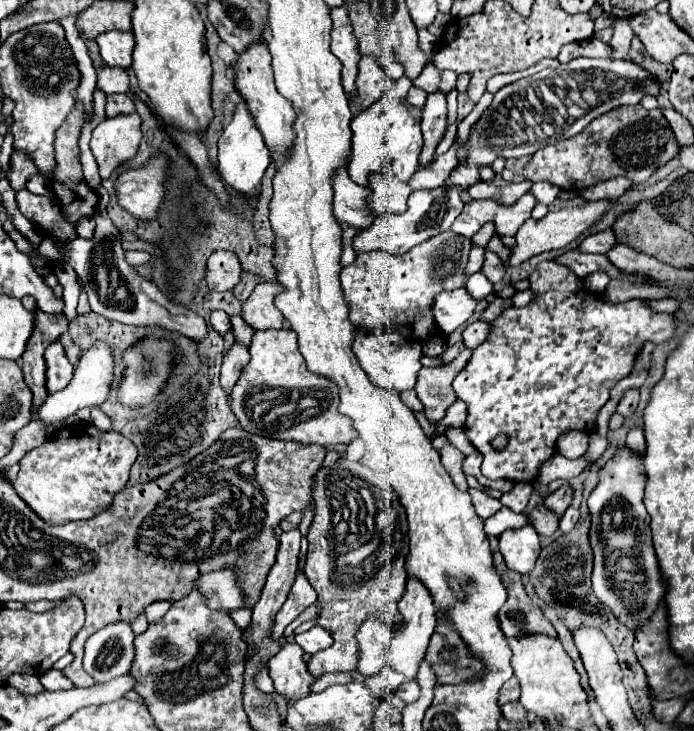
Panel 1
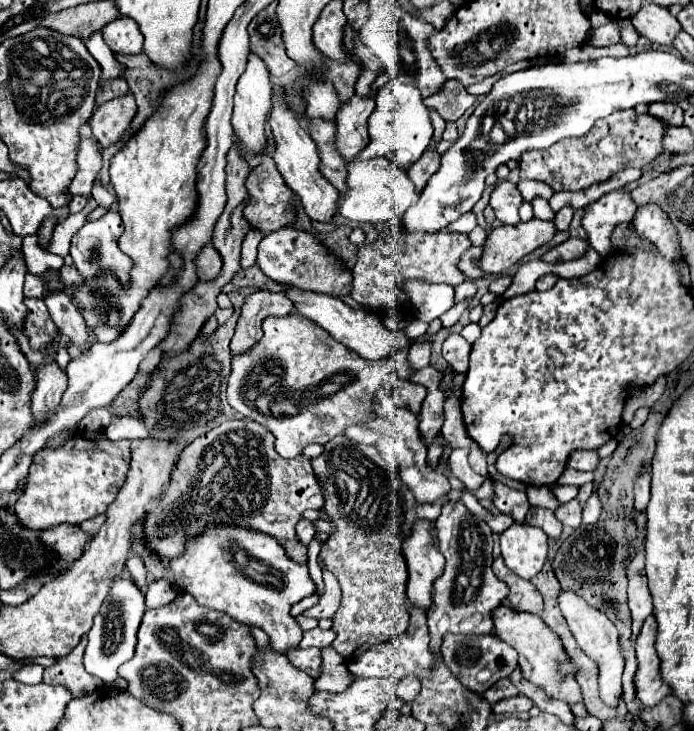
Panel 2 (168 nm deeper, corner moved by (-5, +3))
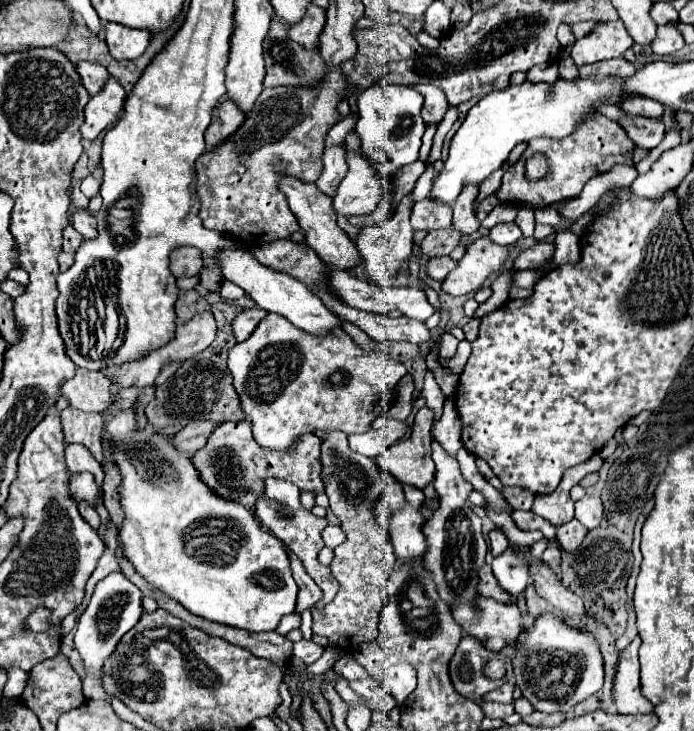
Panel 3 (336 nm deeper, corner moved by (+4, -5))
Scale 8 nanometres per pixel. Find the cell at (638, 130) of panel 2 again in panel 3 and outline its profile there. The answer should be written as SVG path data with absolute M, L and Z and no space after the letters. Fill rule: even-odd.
M604 115L592 117L592 121L586 121L580 127L580 133L572 133L572 137L566 137L564 141L544 141L544 139L530 141L526 151L518 159L518 163L504 173L502 187L496 191L496 195L504 203L514 203L514 205L528 203L534 209L548 207L562 199L578 197L584 185L592 177L598 177L610 171L614 165L634 165L634 159L632 159L634 147L636 143L632 143L628 133L616 121L610 121ZM534 155L544 155L548 165L544 179L538 179L538 181L532 181L526 177L526 161L532 159Z

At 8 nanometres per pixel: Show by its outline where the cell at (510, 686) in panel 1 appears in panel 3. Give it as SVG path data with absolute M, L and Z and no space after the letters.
M506 681L502 687L486 693L482 697L482 701L498 701L498 703L514 703L512 699L512 691L514 691L514 685L510 681Z

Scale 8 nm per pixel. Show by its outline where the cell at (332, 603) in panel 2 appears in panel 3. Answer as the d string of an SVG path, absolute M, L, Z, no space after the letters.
M270 479L266 483L264 497L256 503L256 515L264 527L268 527L276 537L280 537L280 541L284 541L284 545L288 549L292 549L302 559L308 575L324 591L324 597L314 607L316 609L326 607L334 599L334 595L338 593L338 581L332 577L330 569L326 565L320 565L320 561L318 561L318 551L324 547L320 533L326 527L326 519L318 519L310 511L306 511L300 505L300 491L296 489L296 485L292 485L288 481L280 481L280 479Z

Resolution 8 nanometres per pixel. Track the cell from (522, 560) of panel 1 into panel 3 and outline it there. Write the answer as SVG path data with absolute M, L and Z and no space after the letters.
M508 547L504 553L494 557L492 561L492 571L500 587L504 587L504 591L508 591L512 597L518 597L526 589L530 579L528 569L530 565L524 559L524 549Z

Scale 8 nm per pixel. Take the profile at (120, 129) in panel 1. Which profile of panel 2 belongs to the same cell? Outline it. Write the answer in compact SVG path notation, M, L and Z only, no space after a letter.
M131 93L123 97L115 97L103 105L99 105L89 119L89 127L97 141L103 147L109 147L111 143L117 143L121 135L129 129L129 123L137 111L135 99Z

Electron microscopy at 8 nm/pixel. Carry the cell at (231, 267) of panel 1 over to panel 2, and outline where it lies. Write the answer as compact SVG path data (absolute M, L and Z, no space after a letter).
M207 243L197 257L193 259L195 269L197 269L197 277L203 281L211 281L217 277L219 269L221 269L221 255L215 251L215 247L211 243Z

